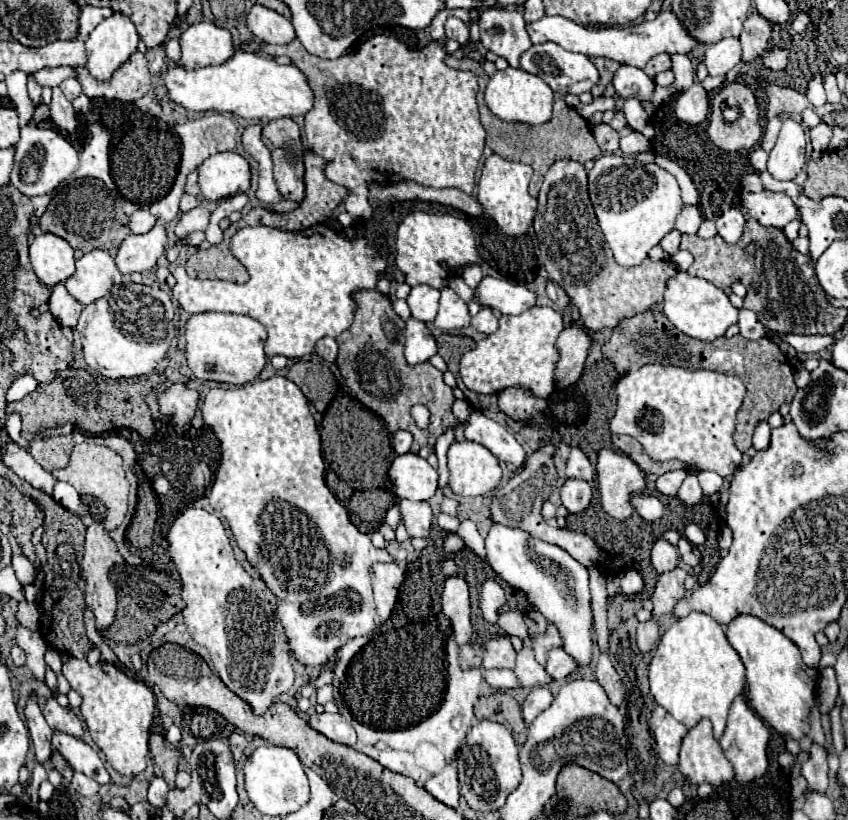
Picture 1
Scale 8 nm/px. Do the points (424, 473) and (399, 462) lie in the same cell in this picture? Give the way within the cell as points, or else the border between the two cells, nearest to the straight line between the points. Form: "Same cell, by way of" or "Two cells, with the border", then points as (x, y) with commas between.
Same cell, by way of (411, 471)

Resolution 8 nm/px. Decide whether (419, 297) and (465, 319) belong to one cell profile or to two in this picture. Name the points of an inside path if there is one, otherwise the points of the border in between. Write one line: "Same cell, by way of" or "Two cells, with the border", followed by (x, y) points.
Two cells, with the border (433, 324), (437, 316), (437, 311), (439, 310), (441, 289)

